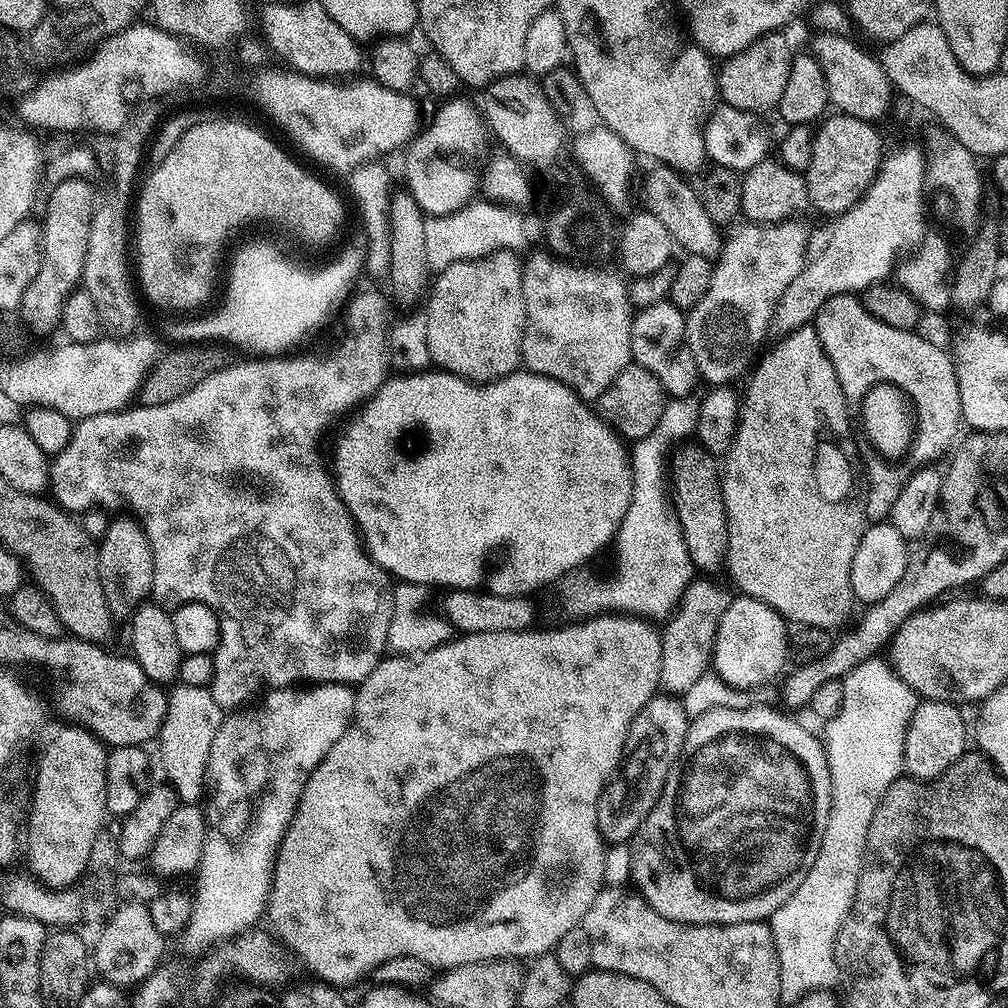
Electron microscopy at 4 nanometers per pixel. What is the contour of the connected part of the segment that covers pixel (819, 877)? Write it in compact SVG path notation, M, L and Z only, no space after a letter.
M873 658L862 662L856 667L849 676L844 677L844 697L842 698L842 710L833 718L823 725L822 743L824 752L828 756L828 765L830 766L830 774L832 775L832 809L830 810L830 818L826 824L826 834L822 836L822 846L818 850L818 858L814 858L814 866L810 866L810 874L806 874L806 878L802 878L802 886L798 886L798 890L794 890L794 894L790 898L786 898L786 902L782 902L782 906L778 906L778 910L774 910L774 914L770 918L770 927L772 929L772 937L774 938L774 946L778 954L778 966L780 967L780 991L783 999L789 1002L795 1002L801 996L809 993L819 993L821 990L828 990L832 983L837 983L838 973L836 970L836 955L834 954L834 946L836 939L840 933L842 922L847 918L848 911L852 908L854 902L854 894L858 886L858 878L860 872L864 868L864 861L868 850L868 835L870 834L870 824L874 818L875 810L880 804L880 799L886 794L888 787L895 780L901 779L904 772L904 739L906 738L906 730L910 718L914 714L918 697L912 688L902 682L902 678L892 671L889 661L884 658Z

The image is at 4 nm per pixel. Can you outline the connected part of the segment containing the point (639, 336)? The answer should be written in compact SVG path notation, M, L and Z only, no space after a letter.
M663 300L641 309L633 315L631 354L633 363L644 367L658 378L665 393L672 398L688 398L693 395L698 375L692 351L686 345L685 311L670 300Z

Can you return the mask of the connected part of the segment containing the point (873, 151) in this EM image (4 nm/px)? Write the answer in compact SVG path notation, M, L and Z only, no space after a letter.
M832 114L820 126L812 137L810 166L806 173L808 199L813 209L816 207L822 215L835 218L850 210L864 196L880 169L886 149L876 129L879 127L871 120Z

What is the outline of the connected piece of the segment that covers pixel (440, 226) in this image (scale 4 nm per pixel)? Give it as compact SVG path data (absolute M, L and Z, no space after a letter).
M478 198L454 214L439 217L438 222L425 223L429 269L439 274L446 270L446 266L454 266L454 262L477 260L495 252L523 253L523 248L528 244L528 224L520 212L523 211Z

